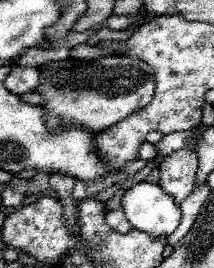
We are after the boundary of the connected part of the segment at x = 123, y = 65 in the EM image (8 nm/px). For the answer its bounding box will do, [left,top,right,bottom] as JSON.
[38,55,154,131]

